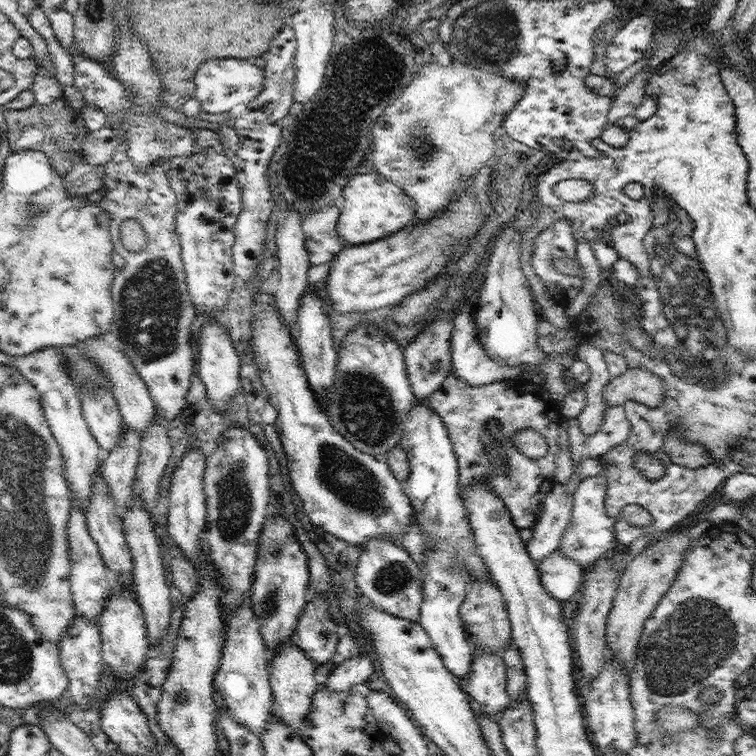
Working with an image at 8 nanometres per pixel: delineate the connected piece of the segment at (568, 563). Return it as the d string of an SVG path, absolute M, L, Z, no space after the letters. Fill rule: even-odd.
M558 550L537 565L542 586L558 601L573 598L582 583L582 566L578 560L564 557Z

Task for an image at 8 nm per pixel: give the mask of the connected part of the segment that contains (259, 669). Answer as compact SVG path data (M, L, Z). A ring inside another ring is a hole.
M246 594L242 606L236 608L234 616L227 625L226 642L220 668L216 671L214 685L221 695L222 702L234 714L234 718L242 722L252 734L262 738L266 732L266 724L272 718L273 690L269 683L269 658L272 652L266 650L264 638L260 634L258 620L252 610L252 596Z

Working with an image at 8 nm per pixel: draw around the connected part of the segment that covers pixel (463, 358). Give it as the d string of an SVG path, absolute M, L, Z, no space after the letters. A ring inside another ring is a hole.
M475 295L470 298L470 304L466 304L462 308L460 314L456 314L453 318L453 332L451 333L451 354L452 354L452 371L464 385L484 386L484 384L492 384L502 379L516 379L522 377L522 367L501 366L498 361L486 355L482 349L481 343L477 340L477 327L475 320Z

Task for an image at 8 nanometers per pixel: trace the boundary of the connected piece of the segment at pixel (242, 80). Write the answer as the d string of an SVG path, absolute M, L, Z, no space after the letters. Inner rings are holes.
M224 58L224 60L208 60L198 68L195 76L193 98L200 100L206 113L218 114L228 112L238 104L248 104L262 92L264 86L264 69L258 68L253 59Z

